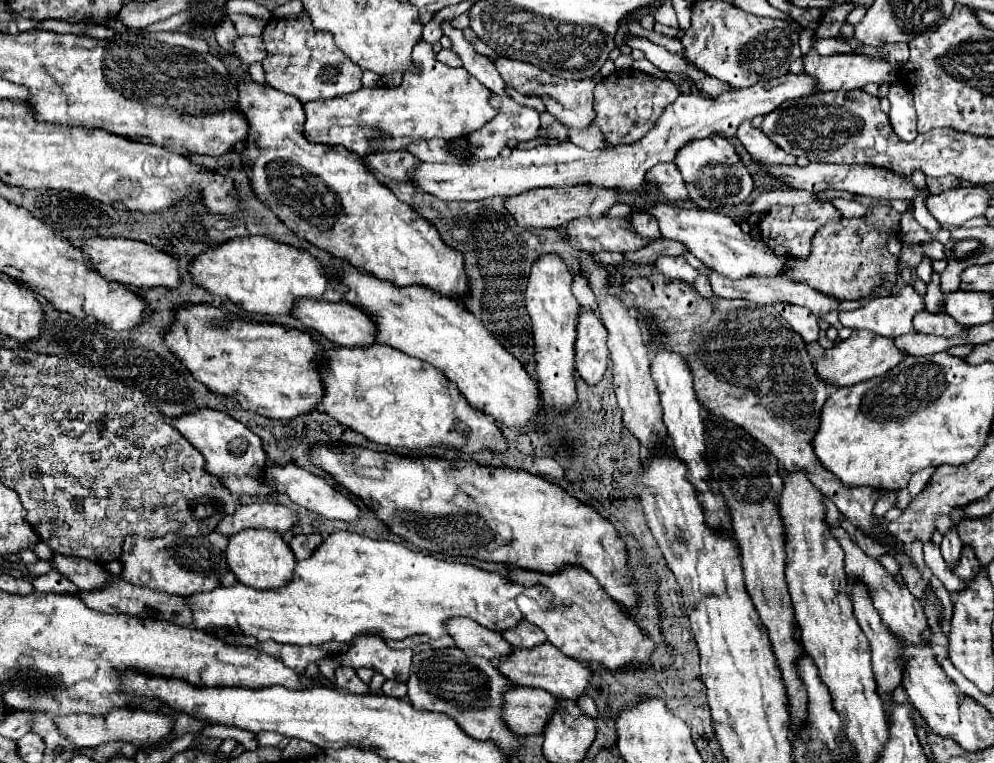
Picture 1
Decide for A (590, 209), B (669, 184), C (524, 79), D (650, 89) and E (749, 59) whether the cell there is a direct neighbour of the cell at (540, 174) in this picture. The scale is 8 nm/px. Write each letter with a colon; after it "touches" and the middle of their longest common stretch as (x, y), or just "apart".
A: touches (563, 187)
B: touches (652, 167)
C: touches (587, 149)
D: touches (651, 128)
E: touches (758, 82)

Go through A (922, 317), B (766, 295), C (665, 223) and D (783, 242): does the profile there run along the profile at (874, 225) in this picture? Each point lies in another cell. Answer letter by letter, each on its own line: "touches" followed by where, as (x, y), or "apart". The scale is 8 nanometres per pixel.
A: apart
B: touches (811, 287)
C: touches (783, 267)
D: touches (812, 239)

